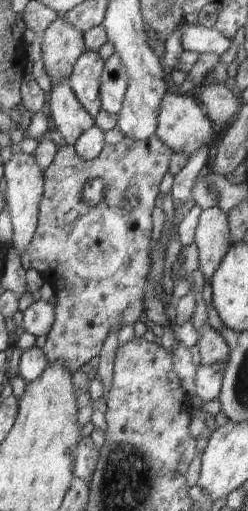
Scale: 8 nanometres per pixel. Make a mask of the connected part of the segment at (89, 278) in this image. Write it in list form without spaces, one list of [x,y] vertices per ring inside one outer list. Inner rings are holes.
[[[151,135],[145,140],[131,140],[130,138],[124,138],[117,144],[106,144],[104,149],[100,152],[98,157],[91,160],[83,160],[75,151],[74,146],[60,146],[54,161],[45,169],[43,173],[43,196],[39,203],[39,216],[37,221],[37,228],[32,238],[32,241],[24,248],[20,253],[20,259],[22,267],[24,269],[36,269],[40,273],[44,283],[49,283],[54,288],[55,295],[57,297],[55,309],[55,320],[53,326],[50,328],[46,337],[46,343],[43,347],[44,355],[48,363],[62,362],[70,373],[74,373],[76,370],[80,370],[80,367],[85,363],[88,363],[92,357],[100,355],[104,340],[108,337],[109,331],[114,327],[118,326],[119,329],[123,325],[134,324],[140,317],[143,311],[142,302],[144,297],[144,283],[146,283],[146,276],[148,275],[148,269],[150,269],[150,235],[152,235],[152,209],[156,206],[155,199],[161,195],[158,186],[162,181],[166,172],[169,171],[169,163],[173,151],[163,141],[158,139],[158,136]],[[102,179],[104,181],[105,198],[95,205],[90,207],[81,196],[82,188],[88,180]]]

